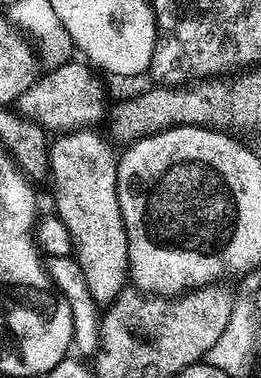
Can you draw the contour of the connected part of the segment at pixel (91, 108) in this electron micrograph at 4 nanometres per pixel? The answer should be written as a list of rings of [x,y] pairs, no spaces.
[[[64,63],[48,75],[43,74],[18,99],[16,105],[19,112],[36,119],[46,130],[54,133],[81,130],[95,126],[94,123],[101,118],[103,120],[108,109],[104,85],[95,70],[82,63]]]

